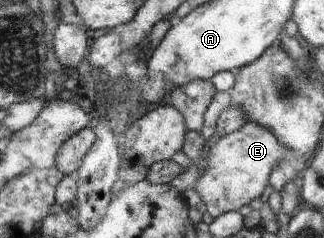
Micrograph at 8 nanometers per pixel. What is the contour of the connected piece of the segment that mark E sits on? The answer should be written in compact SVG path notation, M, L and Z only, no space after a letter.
M248 120L240 129L222 136L214 145L207 147L206 166L193 188L212 217L238 212L240 207L248 205L256 197L265 197L263 191L269 183L271 171L286 152L285 146L278 143L269 129Z

